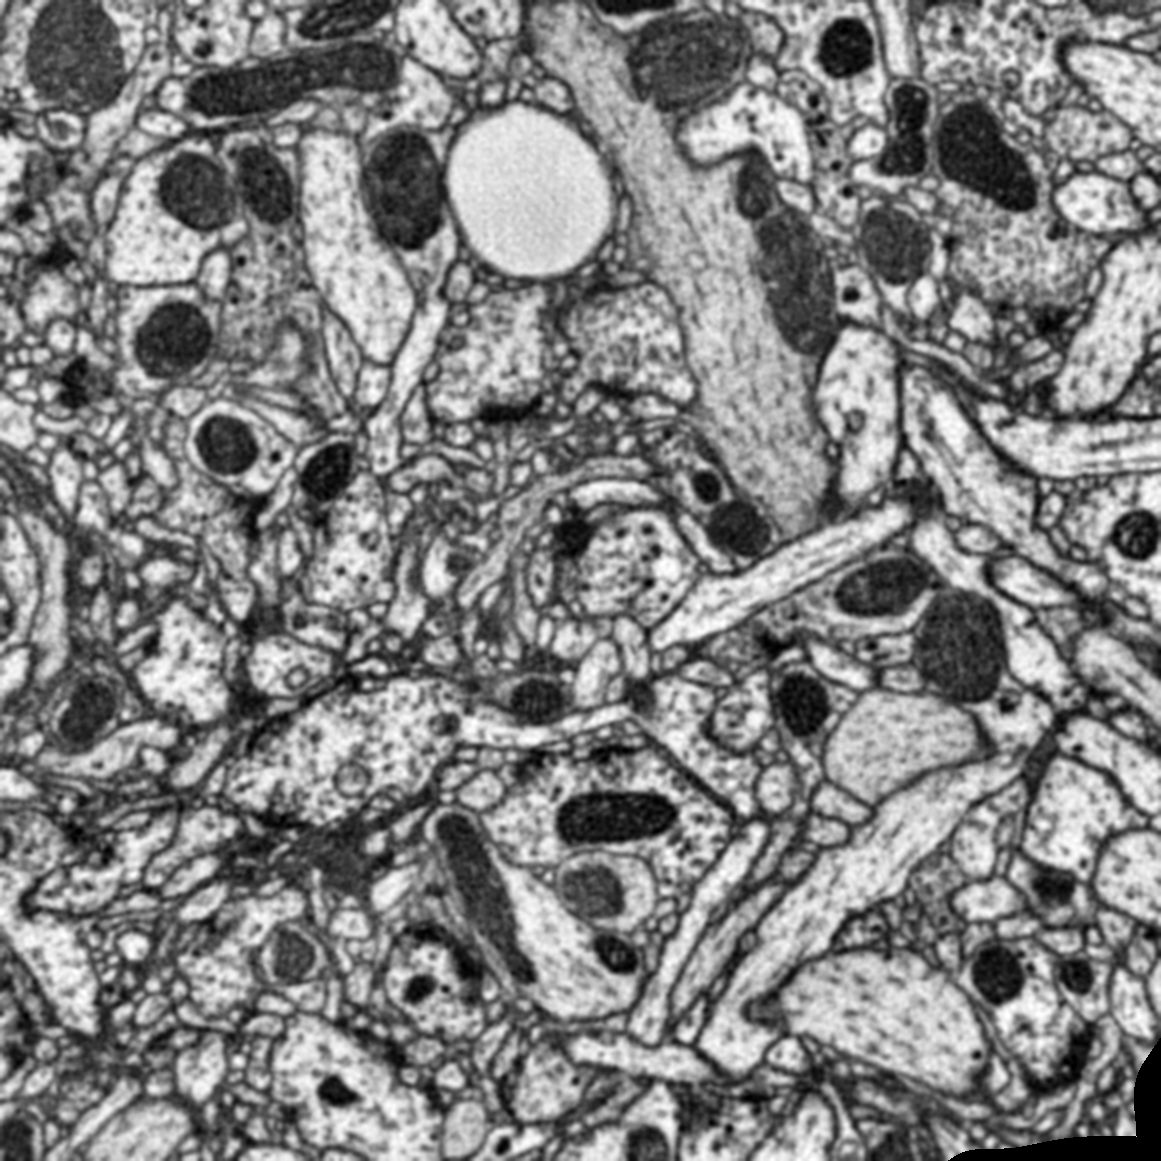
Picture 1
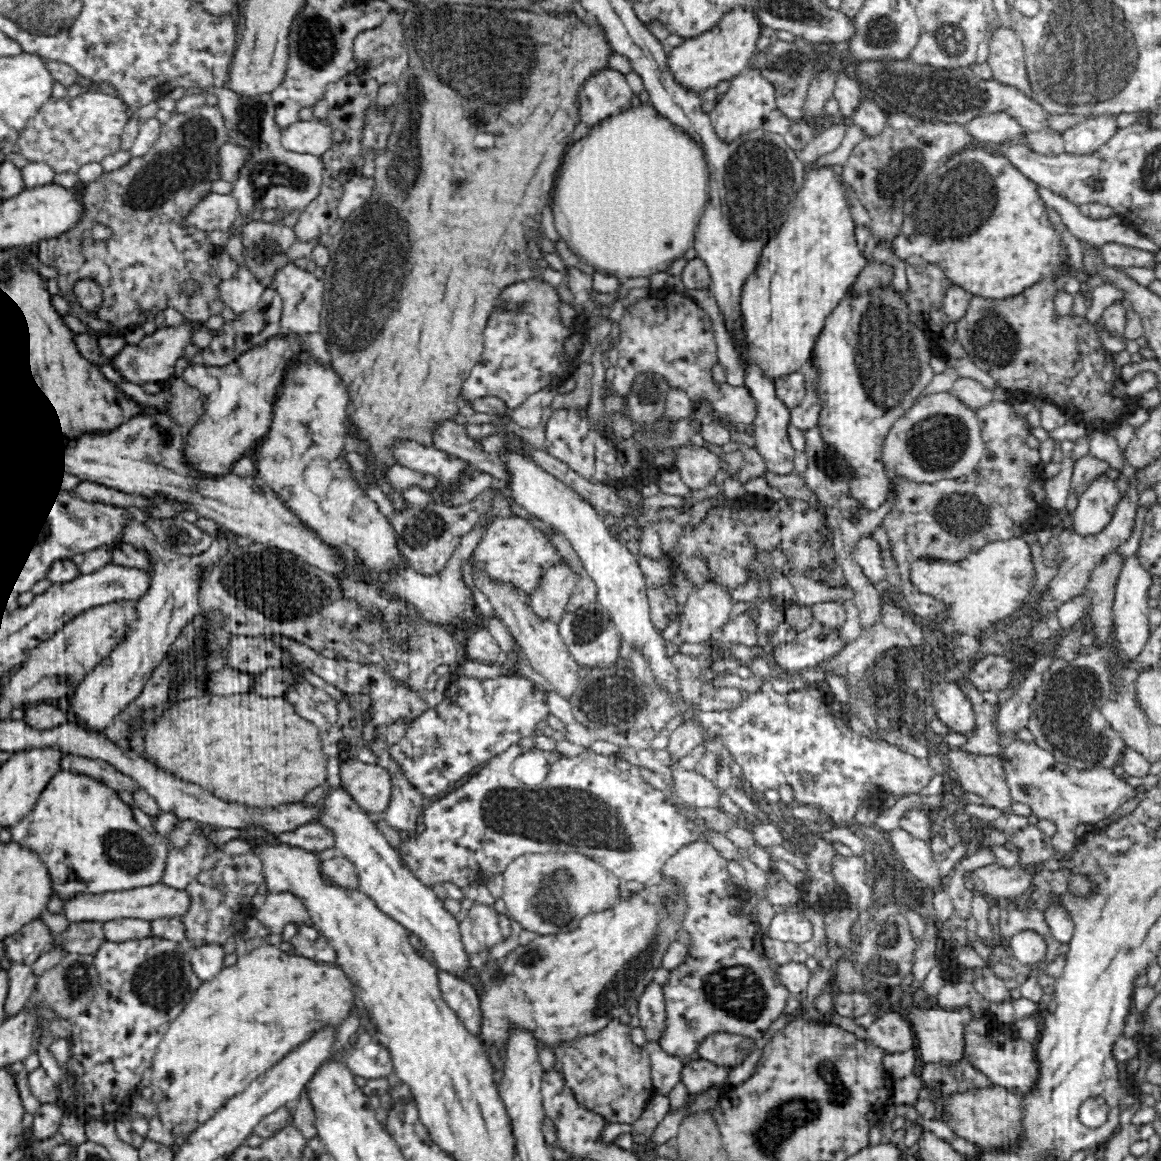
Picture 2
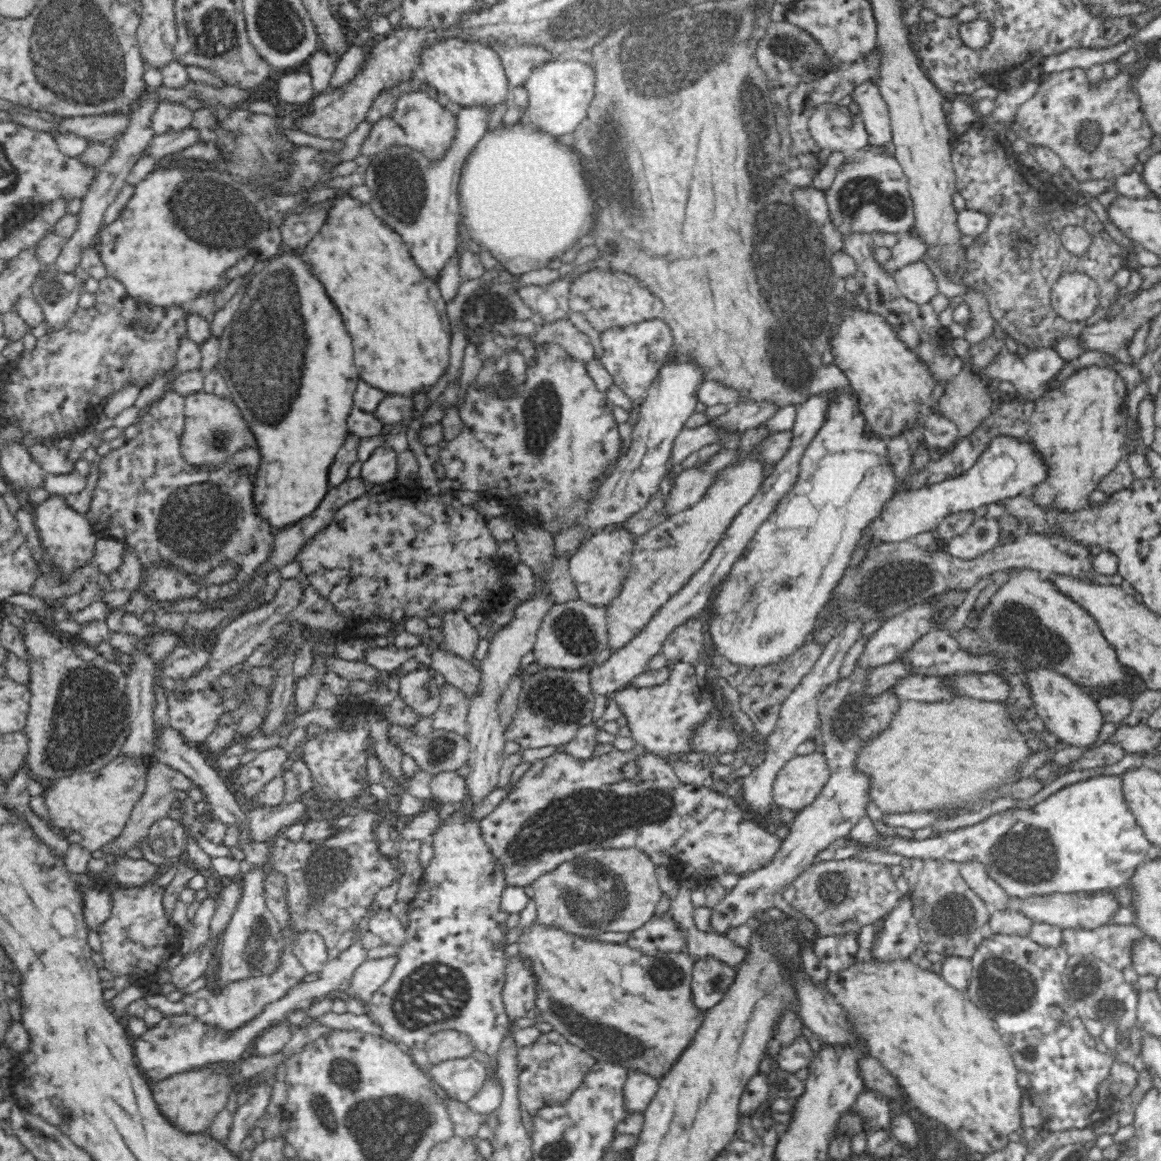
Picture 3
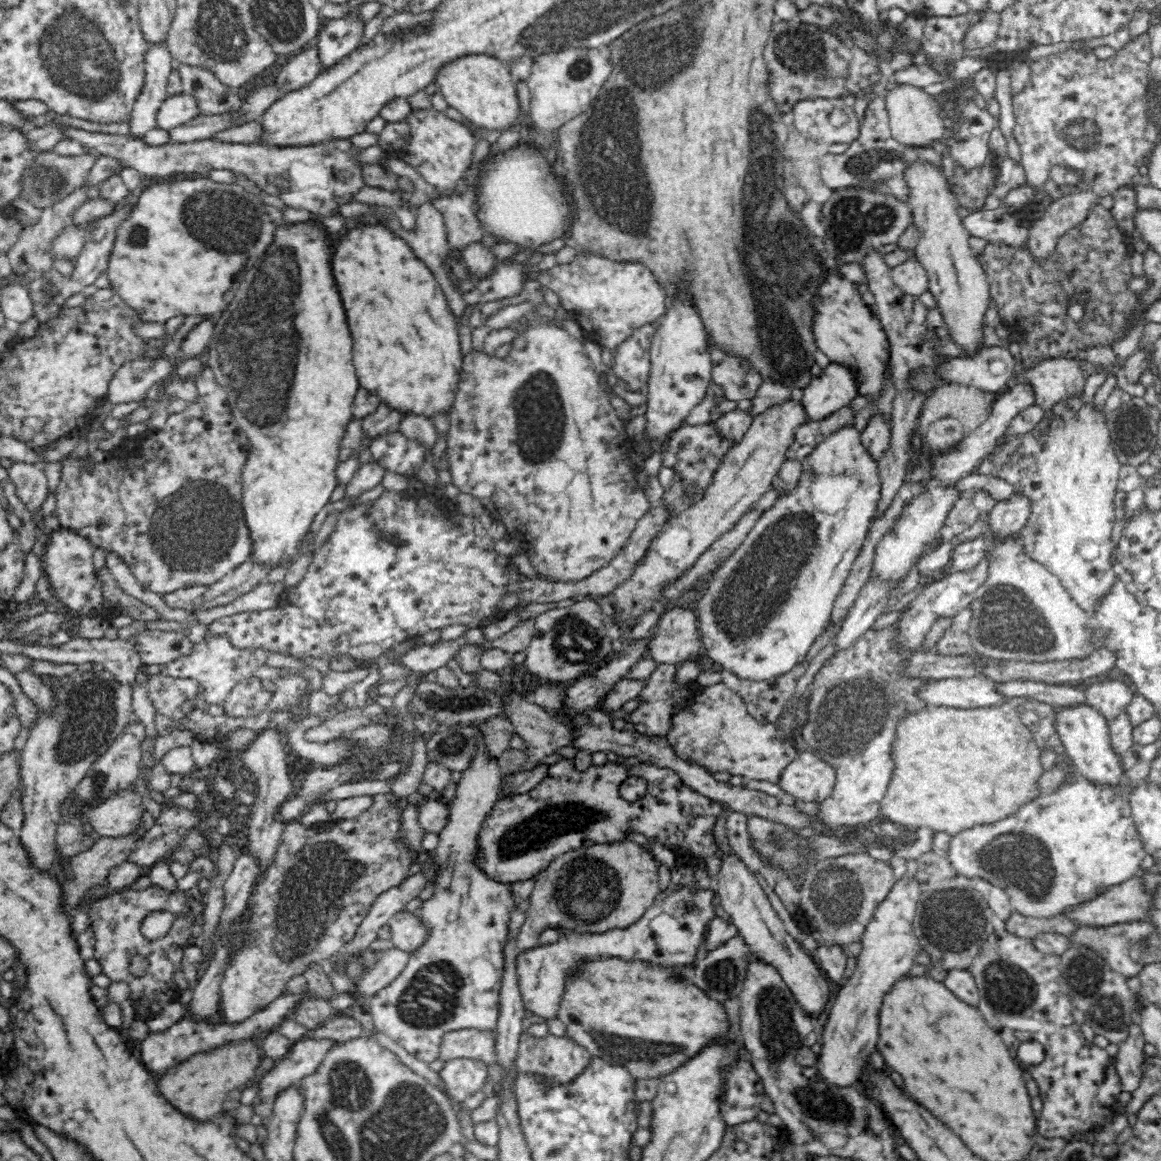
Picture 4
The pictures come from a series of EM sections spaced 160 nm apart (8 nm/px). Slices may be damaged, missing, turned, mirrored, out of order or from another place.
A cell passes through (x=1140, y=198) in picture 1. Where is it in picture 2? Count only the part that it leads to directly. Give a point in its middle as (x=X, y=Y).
(x=6, y=181)

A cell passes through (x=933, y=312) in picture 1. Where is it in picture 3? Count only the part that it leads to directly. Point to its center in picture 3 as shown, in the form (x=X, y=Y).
(x=916, y=282)

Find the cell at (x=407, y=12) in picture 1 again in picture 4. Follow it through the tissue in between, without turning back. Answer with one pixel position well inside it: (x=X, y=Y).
(x=479, y=86)

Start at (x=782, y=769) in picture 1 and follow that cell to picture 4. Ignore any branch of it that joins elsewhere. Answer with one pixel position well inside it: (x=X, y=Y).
(x=807, y=779)

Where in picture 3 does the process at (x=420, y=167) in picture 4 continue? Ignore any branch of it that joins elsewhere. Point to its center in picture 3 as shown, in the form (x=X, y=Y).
(x=418, y=120)

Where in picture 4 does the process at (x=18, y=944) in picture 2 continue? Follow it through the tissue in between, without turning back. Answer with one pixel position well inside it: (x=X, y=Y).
(x=1155, y=977)

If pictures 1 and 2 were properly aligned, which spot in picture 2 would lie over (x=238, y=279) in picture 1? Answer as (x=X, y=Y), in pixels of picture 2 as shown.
(x=922, y=279)

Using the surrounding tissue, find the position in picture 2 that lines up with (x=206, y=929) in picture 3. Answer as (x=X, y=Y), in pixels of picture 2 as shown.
(x=954, y=929)

